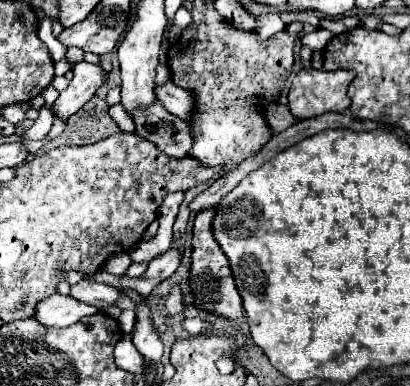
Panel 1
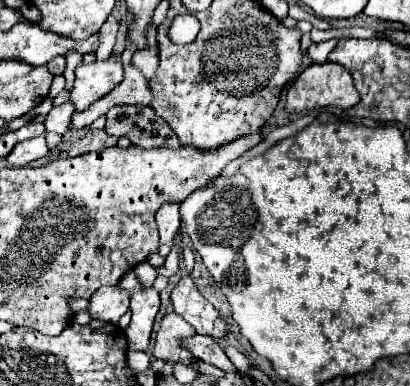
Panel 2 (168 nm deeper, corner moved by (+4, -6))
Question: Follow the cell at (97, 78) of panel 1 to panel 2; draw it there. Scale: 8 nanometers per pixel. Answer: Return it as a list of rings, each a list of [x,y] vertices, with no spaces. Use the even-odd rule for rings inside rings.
[[[112,54],[108,60],[94,64],[80,64],[76,68],[76,82],[70,100],[76,110],[86,110],[90,102],[106,96],[124,78],[124,66],[120,56]]]

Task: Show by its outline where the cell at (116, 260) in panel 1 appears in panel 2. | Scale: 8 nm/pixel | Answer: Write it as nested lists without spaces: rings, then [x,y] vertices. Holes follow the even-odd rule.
[[[134,272],[126,274],[126,278],[122,278],[120,286],[124,286],[124,290],[130,290],[130,294],[132,294],[132,298],[130,298],[132,320],[124,332],[126,340],[128,340],[128,348],[130,350],[146,350],[150,344],[152,324],[154,324],[154,318],[160,308],[158,290],[156,288],[138,290],[138,280],[134,278]]]

